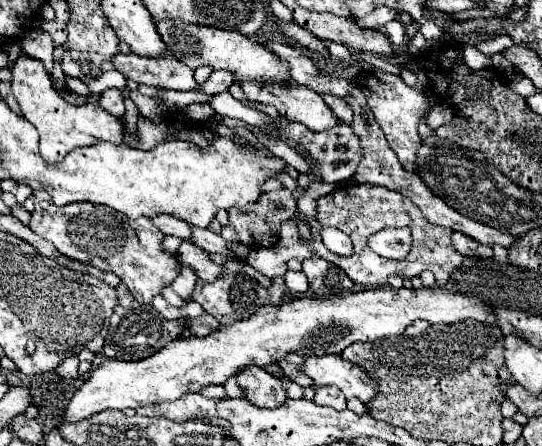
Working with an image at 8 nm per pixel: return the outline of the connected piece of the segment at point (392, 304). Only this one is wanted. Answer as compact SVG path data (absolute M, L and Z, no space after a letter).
M437 286L369 288L335 298L305 296L279 306L261 306L249 318L237 320L235 324L223 324L209 336L177 338L145 360L105 360L99 368L87 374L61 418L65 422L79 422L109 408L125 410L163 400L177 400L187 392L199 392L207 384L225 384L227 378L245 366L265 368L285 360L289 352L299 352L301 356L341 354L353 342L373 342L383 336L403 334L403 330L415 320L455 324L467 318L497 326L493 306L475 296L463 296L461 292L449 292Z

